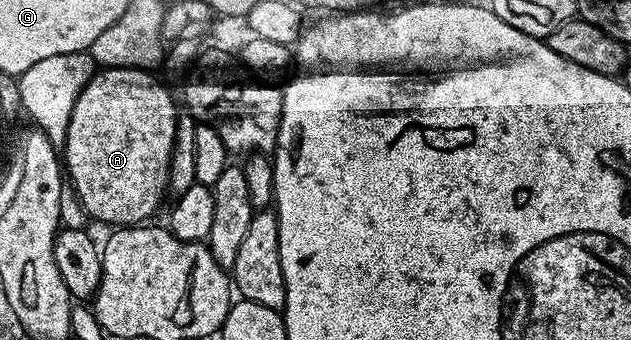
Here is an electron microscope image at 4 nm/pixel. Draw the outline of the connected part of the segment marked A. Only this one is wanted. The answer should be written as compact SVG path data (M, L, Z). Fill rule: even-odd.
M108 67L95 73L87 81L87 85L79 97L76 98L71 120L68 121L66 144L64 146L64 171L73 186L75 194L78 196L79 202L82 203L84 211L91 220L99 219L102 223L114 223L110 225L145 224L149 220L146 218L161 205L162 194L167 194L170 181L170 158L174 152L174 134L176 133L180 111L179 108L174 108L174 99L166 92L165 85L157 83L150 74L149 70L140 67Z

